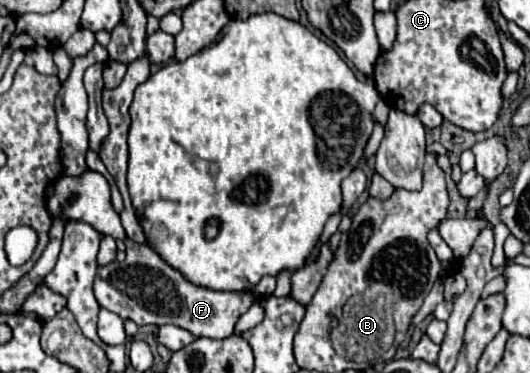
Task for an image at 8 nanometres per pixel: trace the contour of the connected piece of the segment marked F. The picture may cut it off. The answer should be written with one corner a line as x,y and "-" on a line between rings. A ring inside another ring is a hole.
126,255
124,263
98,267
94,295
100,307
132,319
136,325
178,325
196,337
226,339
234,333
238,317
252,305
250,293
226,293
192,285
160,255

